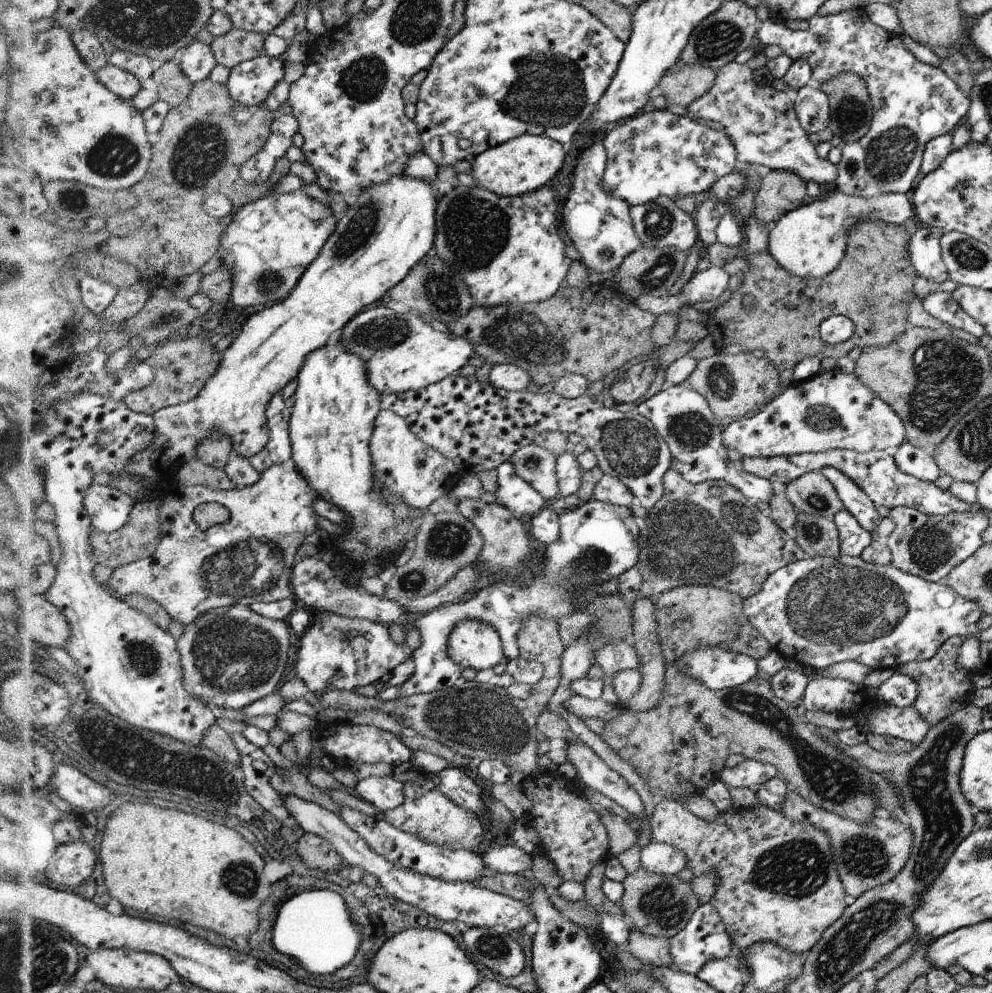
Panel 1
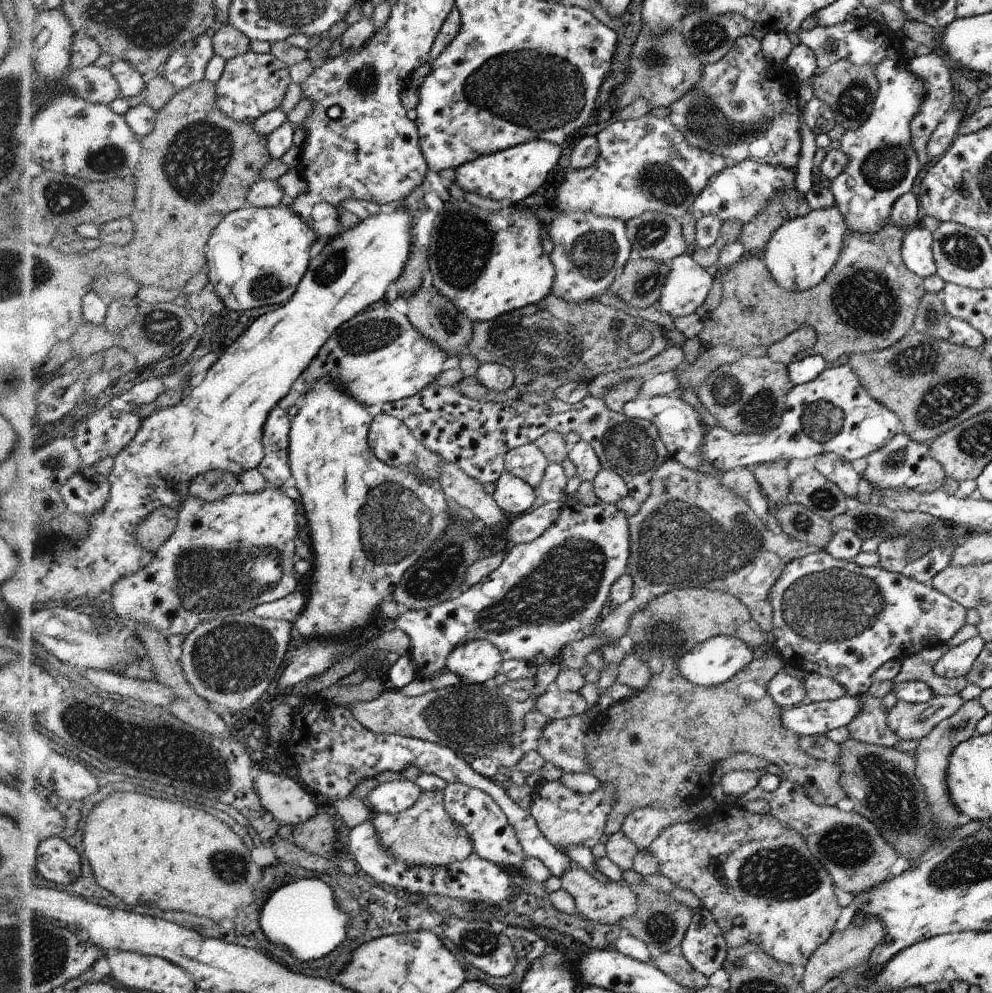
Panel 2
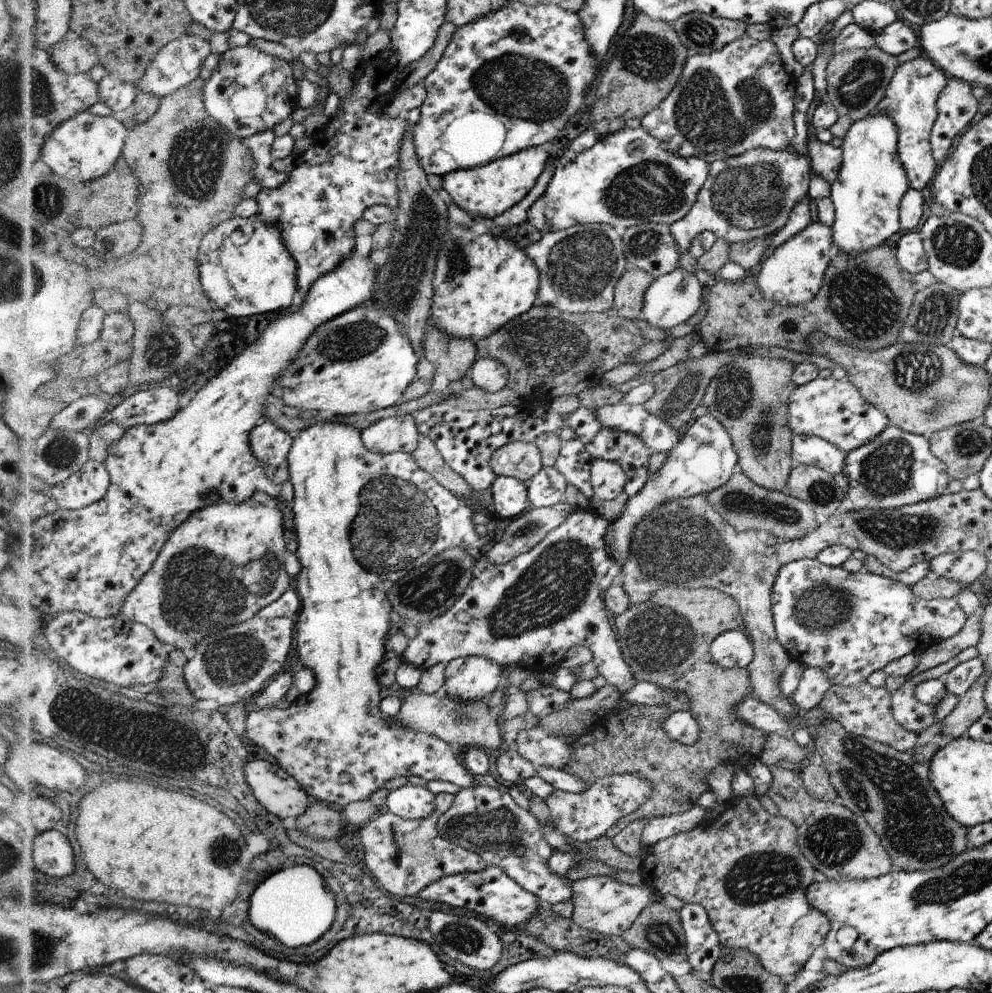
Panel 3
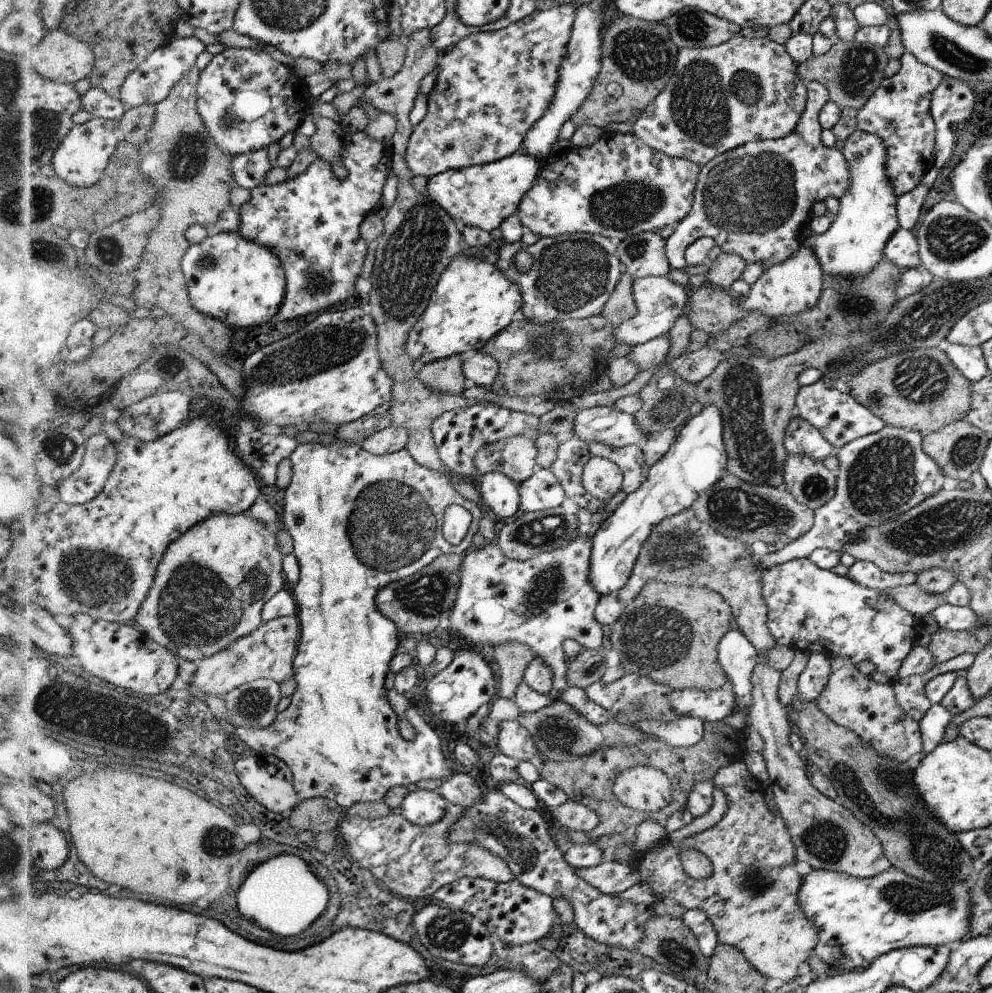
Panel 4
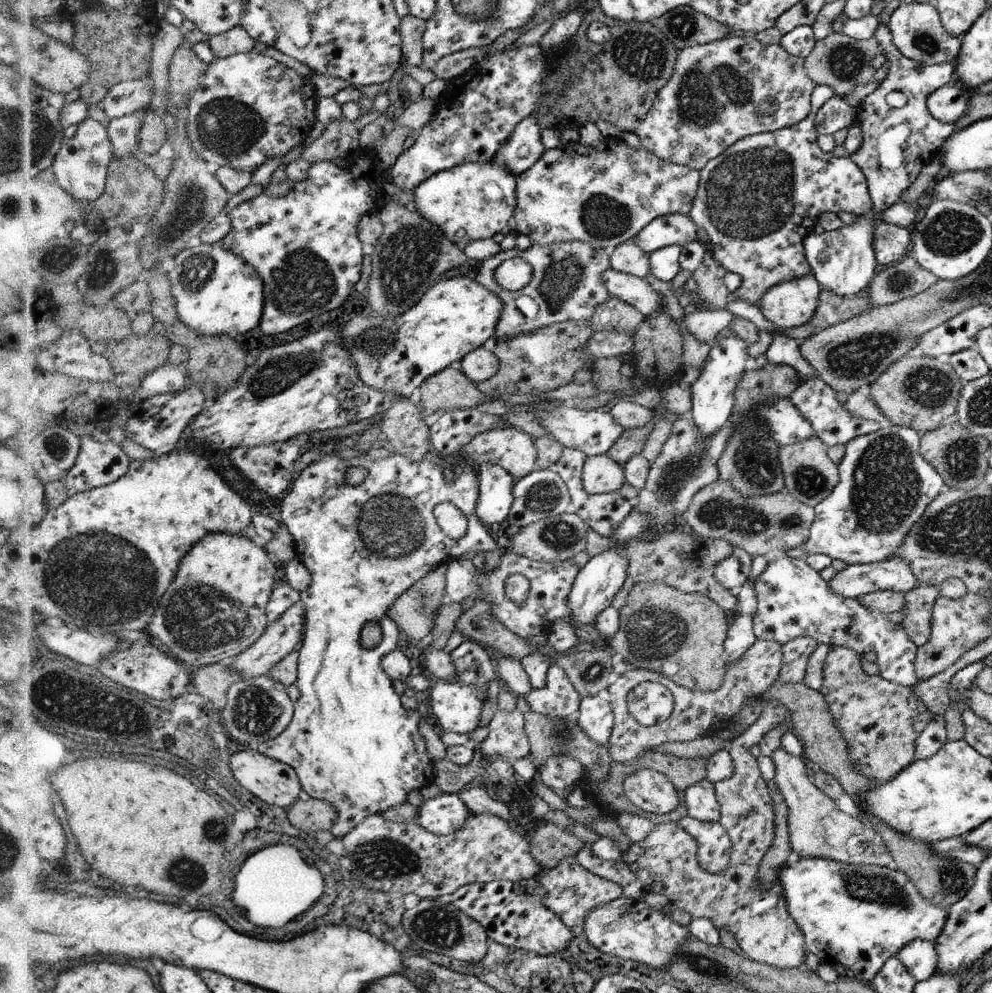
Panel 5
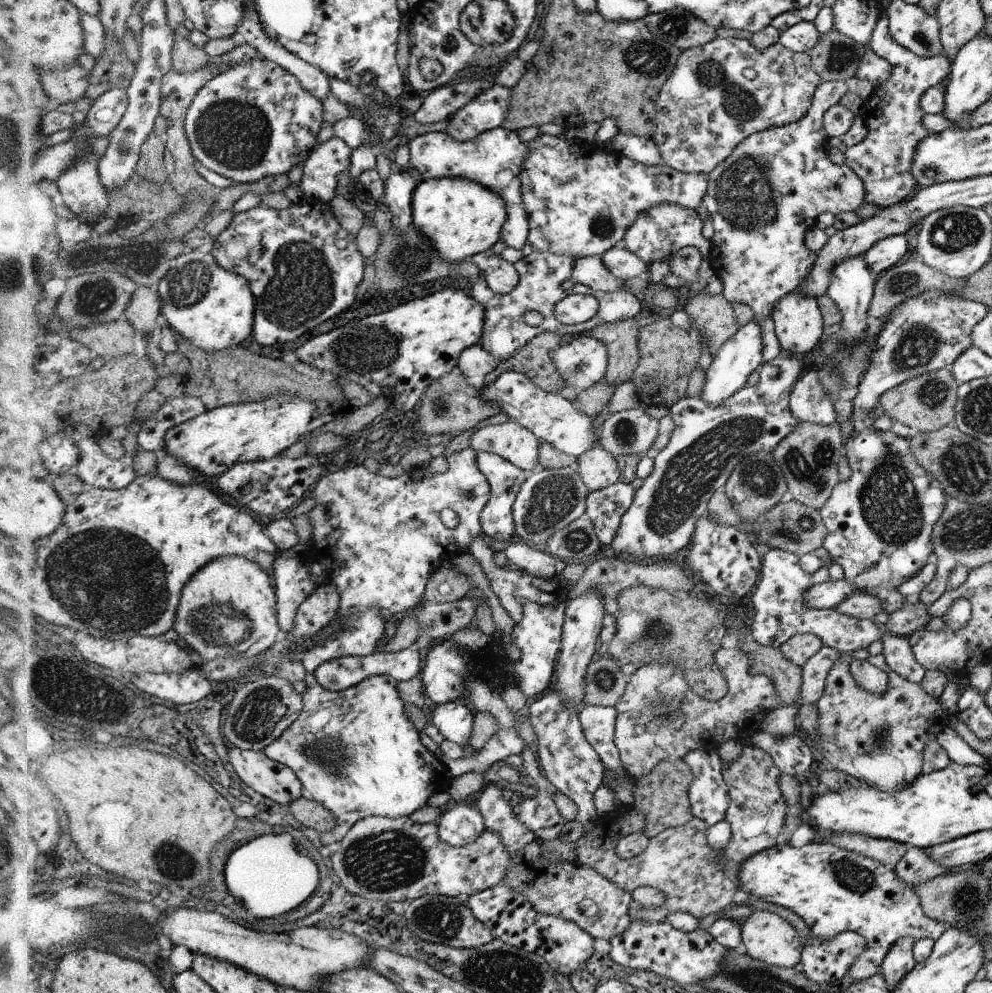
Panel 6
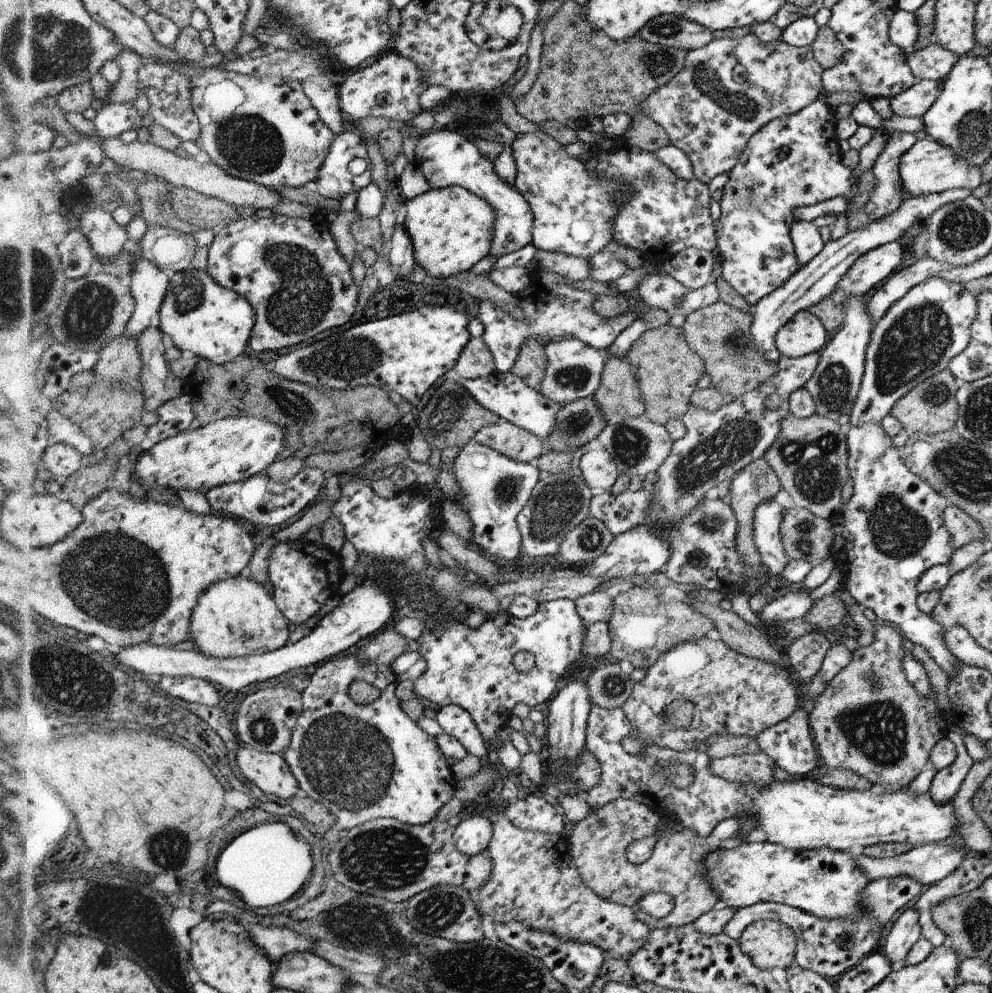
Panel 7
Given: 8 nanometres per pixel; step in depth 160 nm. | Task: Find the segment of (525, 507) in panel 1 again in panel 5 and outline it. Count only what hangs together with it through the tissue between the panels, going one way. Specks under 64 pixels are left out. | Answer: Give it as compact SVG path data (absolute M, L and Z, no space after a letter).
M489 462L477 468L480 498L477 500L477 517L493 529L506 520L514 500L514 476L500 465Z

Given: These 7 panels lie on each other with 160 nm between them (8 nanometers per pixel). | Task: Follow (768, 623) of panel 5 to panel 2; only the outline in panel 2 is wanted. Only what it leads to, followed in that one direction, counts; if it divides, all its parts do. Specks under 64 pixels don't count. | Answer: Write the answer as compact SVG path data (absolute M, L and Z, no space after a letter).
M825 550L810 553L805 557L789 562L773 586L769 599L773 604L774 648L776 648L776 652L784 662L784 665L792 665L794 668L802 669L806 674L814 672L825 677L830 677L832 680L837 681L838 684L841 684L851 697L860 697L866 693L873 683L873 675L884 663L888 663L891 660L903 661L906 656L916 655L920 651L935 647L938 644L947 644L965 626L965 616L968 614L965 605L961 605L958 601L946 596L945 593L938 592L932 585L919 583L917 580L900 573L884 570L882 567L861 567L852 560L839 561L830 556Z

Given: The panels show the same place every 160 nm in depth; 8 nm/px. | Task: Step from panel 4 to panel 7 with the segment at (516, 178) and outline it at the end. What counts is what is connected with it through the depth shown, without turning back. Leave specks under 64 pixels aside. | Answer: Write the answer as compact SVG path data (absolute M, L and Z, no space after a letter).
M460 185L431 189L413 199L402 199L399 223L406 229L416 264L432 277L447 279L469 271L488 255L493 231L493 208L477 194Z

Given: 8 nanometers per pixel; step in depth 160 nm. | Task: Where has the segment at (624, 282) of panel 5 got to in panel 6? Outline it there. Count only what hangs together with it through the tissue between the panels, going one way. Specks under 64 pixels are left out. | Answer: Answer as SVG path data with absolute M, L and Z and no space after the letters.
M601 256L578 257L573 266L572 284L581 284L600 293L621 292L624 281L612 276Z

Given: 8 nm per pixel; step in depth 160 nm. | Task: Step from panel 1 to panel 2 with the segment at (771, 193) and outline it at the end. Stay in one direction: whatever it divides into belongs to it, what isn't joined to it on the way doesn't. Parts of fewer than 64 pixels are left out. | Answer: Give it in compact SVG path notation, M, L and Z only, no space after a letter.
M796 189L777 193L769 206L752 223L742 228L738 240L746 255L761 256L773 232L786 221L806 216L811 210L805 196Z

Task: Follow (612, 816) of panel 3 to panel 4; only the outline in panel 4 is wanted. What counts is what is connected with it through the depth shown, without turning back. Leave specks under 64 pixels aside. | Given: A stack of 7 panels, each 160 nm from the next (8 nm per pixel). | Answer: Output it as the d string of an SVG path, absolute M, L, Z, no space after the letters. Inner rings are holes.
M635 765L619 773L612 790L619 805L648 813L666 808L671 803L672 793L669 776L649 765ZM574 798L552 809L552 814L564 829L580 830L587 834L598 828L602 820L602 816L591 805L584 805Z

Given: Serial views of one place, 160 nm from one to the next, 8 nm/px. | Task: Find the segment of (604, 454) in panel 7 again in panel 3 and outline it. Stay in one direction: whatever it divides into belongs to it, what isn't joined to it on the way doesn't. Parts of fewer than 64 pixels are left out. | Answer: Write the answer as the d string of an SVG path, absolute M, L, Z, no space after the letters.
M595 459L591 466L591 485L594 498L614 500L625 488L625 470L618 463Z

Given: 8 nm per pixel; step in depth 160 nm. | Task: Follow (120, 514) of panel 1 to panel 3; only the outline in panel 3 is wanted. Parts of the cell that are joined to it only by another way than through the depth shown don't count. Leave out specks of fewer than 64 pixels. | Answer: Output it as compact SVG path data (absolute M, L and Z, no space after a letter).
M90 459L84 468L62 484L49 489L49 506L78 510L103 501L112 484L106 462Z

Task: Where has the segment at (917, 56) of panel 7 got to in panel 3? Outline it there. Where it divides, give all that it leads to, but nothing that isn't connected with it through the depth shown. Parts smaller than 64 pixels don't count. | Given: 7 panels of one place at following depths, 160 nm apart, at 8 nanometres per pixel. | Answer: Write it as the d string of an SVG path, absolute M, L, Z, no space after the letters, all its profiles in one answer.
M921 54L896 67L882 100L868 114L870 117L888 115L897 125L898 156L906 171L910 189L926 189L937 174L939 166L933 157L932 130L937 120L937 100L948 80L948 76L933 61Z

